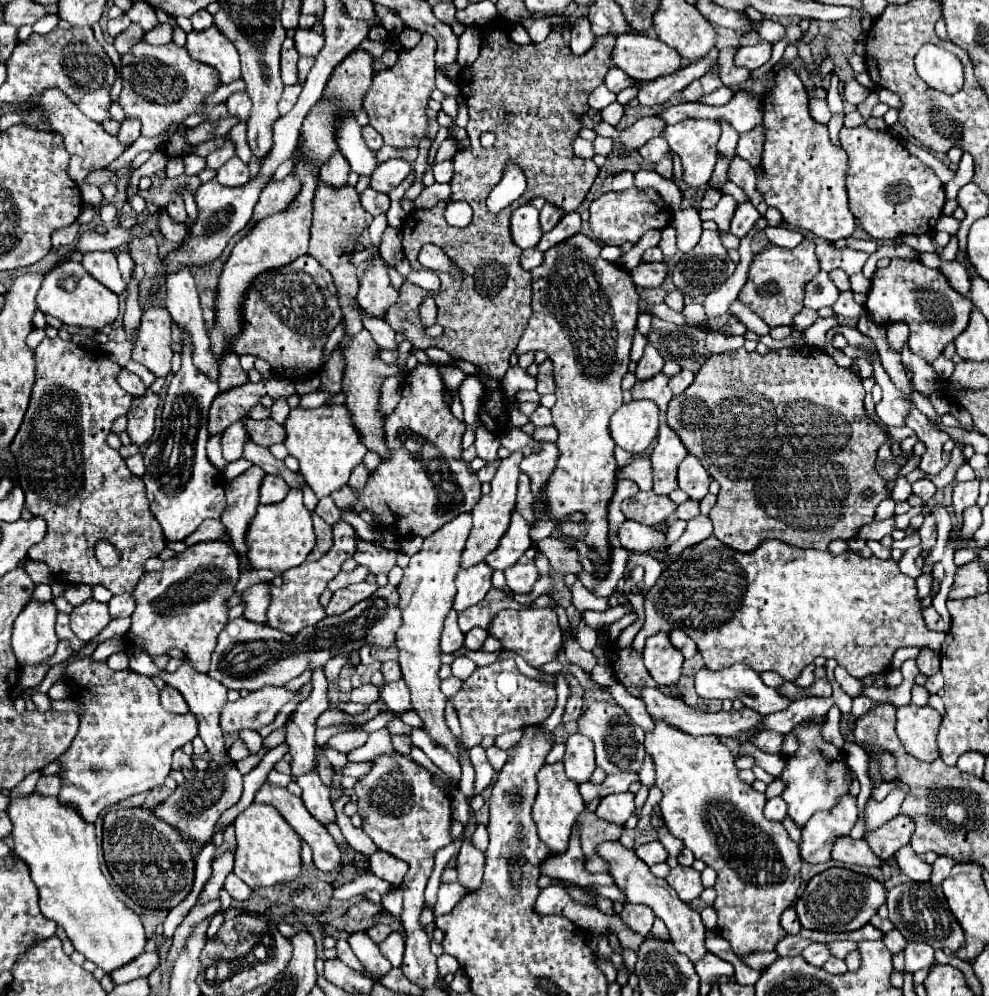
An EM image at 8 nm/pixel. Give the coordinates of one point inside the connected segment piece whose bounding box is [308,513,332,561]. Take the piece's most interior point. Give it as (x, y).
(323, 531)

